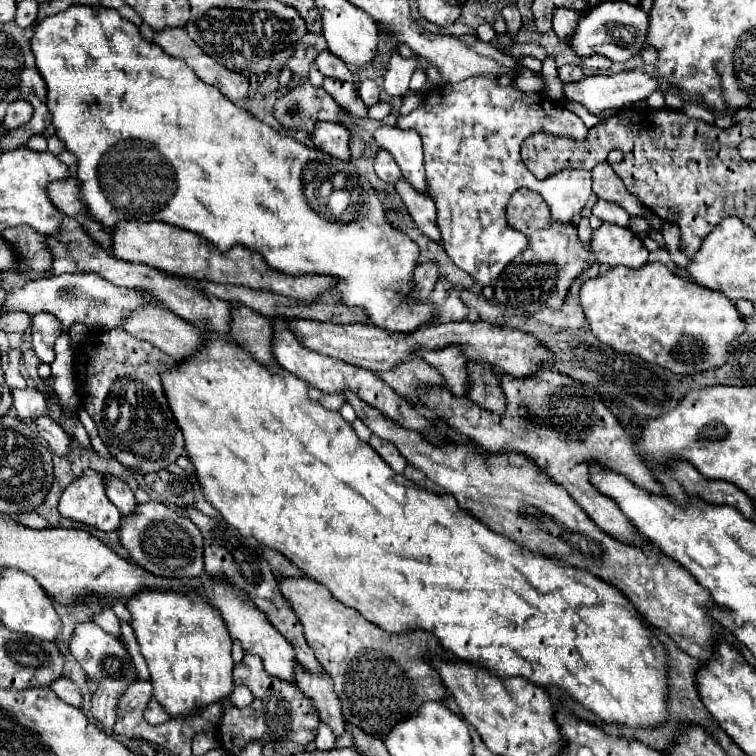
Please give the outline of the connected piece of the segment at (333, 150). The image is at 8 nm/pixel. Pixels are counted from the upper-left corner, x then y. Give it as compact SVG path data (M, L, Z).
M318 121L314 125L314 131L310 133L310 139L312 139L316 149L326 151L332 157L342 159L342 161L350 159L350 149L348 149L350 135L348 135L348 131L340 123Z

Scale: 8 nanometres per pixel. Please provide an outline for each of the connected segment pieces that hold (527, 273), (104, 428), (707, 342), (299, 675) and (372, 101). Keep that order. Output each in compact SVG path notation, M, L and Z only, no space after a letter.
M516 191L506 207L506 221L528 237L528 247L512 259L494 283L494 297L512 313L536 313L544 307L560 309L578 275L594 263L592 247L578 239L574 223L558 223L550 217L550 209L534 191Z
M120 327L90 331L84 345L76 349L76 377L84 409L94 419L102 443L124 467L150 473L166 469L184 453L184 437L174 423L164 399L160 371L174 367L174 359L152 343L126 335Z
M646 263L640 269L612 267L604 275L588 279L580 289L580 305L586 313L590 331L606 345L622 353L634 353L648 363L658 363L672 373L692 375L722 367L728 361L728 347L744 333L744 315L720 291L712 291L682 279L666 269L664 263Z
M298 663L298 667L294 667L294 679L296 679L300 691L314 701L314 707L318 709L320 719L326 719L326 723L332 727L334 735L342 735L344 719L340 713L340 699L334 693L332 677L326 671L312 673Z
M366 79L364 83L360 83L360 91L362 91L362 101L366 107L372 107L380 102L380 88L372 79Z

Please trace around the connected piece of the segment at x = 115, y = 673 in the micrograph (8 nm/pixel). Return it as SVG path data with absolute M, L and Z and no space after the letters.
M90 621L76 625L76 629L70 637L68 649L74 655L74 659L82 665L82 669L92 679L98 681L98 691L92 697L92 715L106 731L112 731L114 719L116 719L118 695L122 695L122 689L126 689L138 677L136 667L132 663L132 657L128 655L128 651L124 649L124 645L116 637L112 637L102 627L98 627L96 623L90 623Z

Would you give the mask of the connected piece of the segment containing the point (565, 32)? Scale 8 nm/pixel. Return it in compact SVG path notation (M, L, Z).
M556 9L554 11L554 21L552 21L554 33L560 37L560 41L564 45L568 45L568 39L572 39L578 19L580 19L580 15L576 11L570 11L570 9Z

